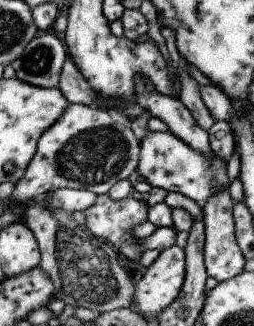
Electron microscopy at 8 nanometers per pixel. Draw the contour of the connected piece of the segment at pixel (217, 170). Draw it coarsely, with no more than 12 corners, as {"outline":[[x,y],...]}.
{"outline":[[147,129],[139,180],[199,204],[231,184],[227,163]]}

